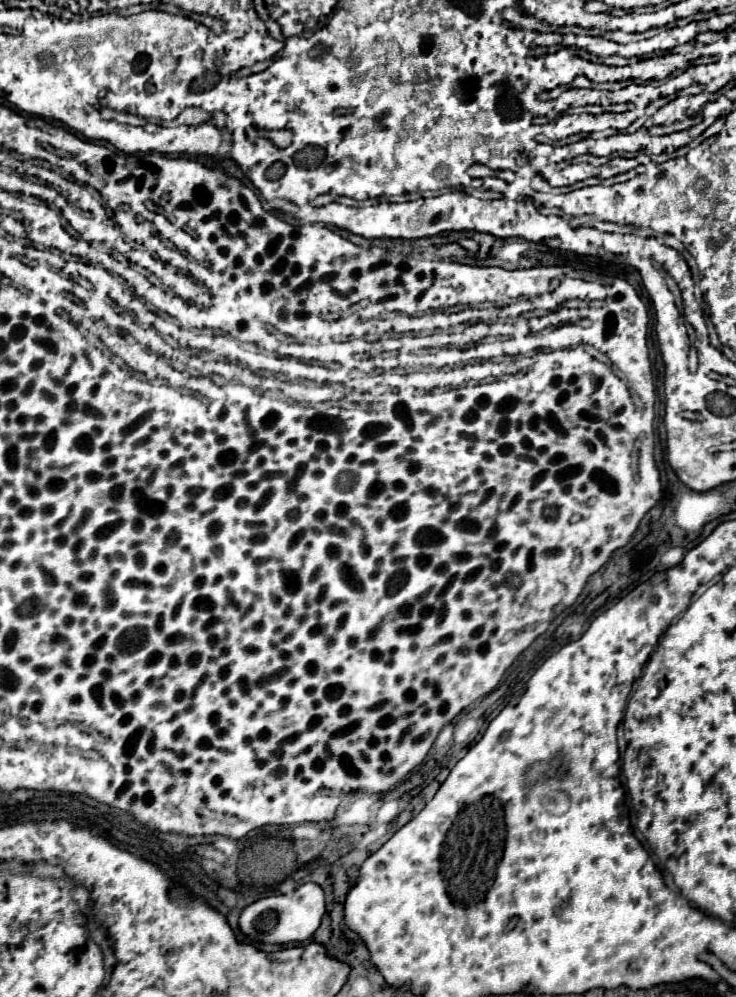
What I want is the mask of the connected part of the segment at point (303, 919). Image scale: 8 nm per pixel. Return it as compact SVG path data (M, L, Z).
M305 883L289 895L275 895L267 899L259 899L243 909L239 915L239 931L251 943L273 943L273 945L289 945L307 941L319 927L321 917L325 913L325 893L317 883Z

